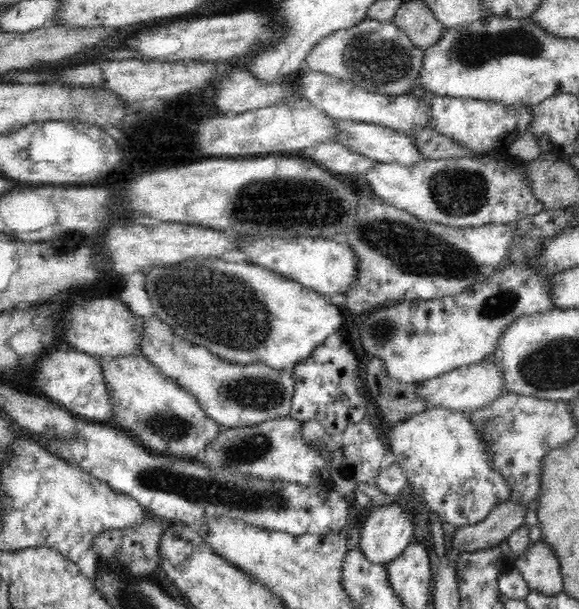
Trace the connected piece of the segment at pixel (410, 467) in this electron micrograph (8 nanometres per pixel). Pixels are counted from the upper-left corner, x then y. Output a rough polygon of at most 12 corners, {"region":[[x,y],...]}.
{"region":[[464,413],[392,424],[390,452],[442,523],[510,500]]}

